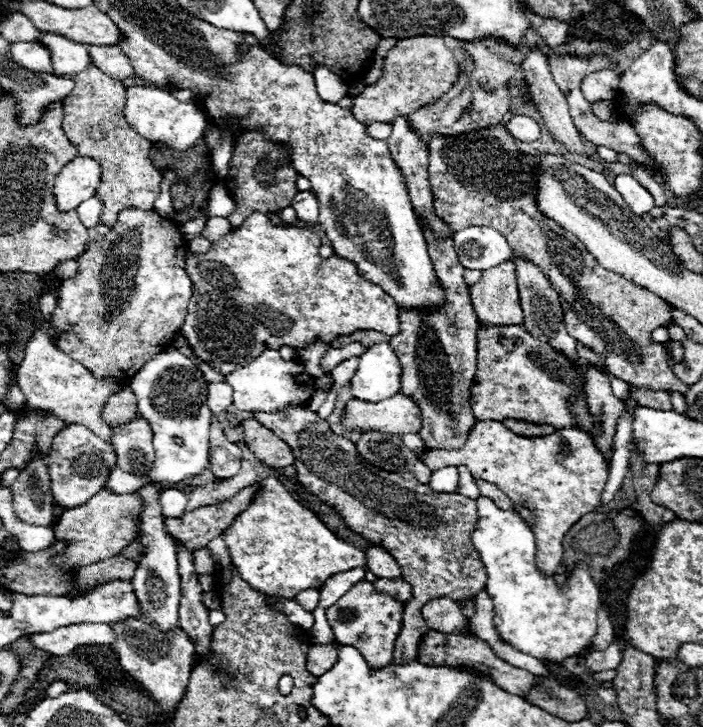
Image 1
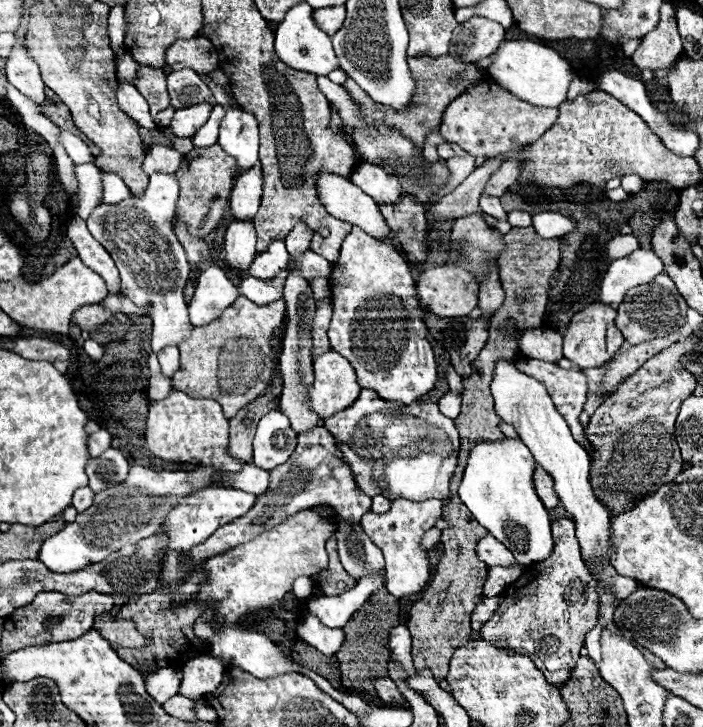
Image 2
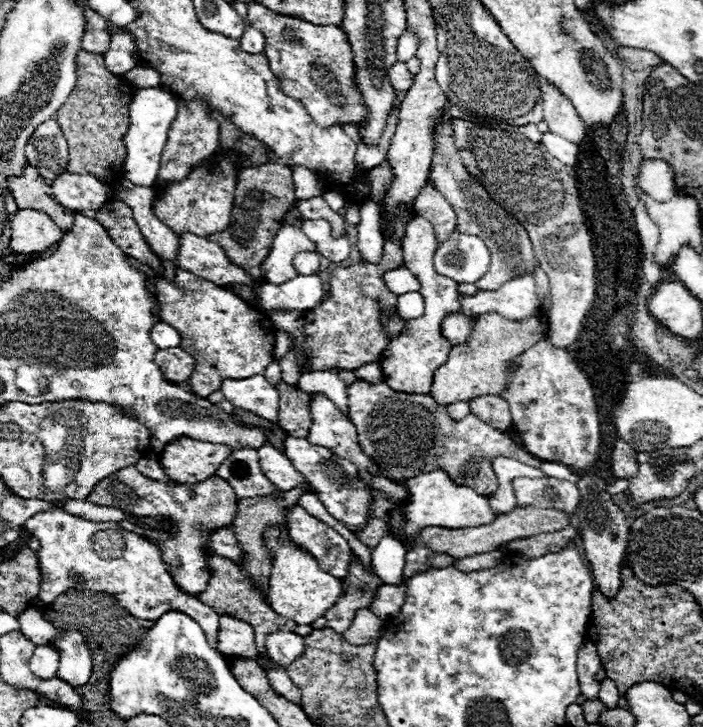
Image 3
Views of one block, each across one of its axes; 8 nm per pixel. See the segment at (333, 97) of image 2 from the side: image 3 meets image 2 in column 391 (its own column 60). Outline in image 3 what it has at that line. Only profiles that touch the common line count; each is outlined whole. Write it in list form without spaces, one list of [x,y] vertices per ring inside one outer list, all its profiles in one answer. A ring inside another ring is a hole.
[[[54,118],[42,122],[34,136],[26,144],[28,164],[34,164],[44,180],[54,180],[66,172],[68,164],[68,142]]]

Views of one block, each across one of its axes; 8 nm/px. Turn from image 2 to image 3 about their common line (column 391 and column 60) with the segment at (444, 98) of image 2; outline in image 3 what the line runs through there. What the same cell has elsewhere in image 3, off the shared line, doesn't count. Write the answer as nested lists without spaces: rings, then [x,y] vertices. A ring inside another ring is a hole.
[[[86,50],[78,54],[76,78],[74,92],[56,112],[56,120],[70,146],[66,172],[92,174],[104,184],[114,184],[124,178],[124,136],[130,126],[130,102],[134,88],[122,76],[106,70],[104,58],[100,54],[90,54]]]

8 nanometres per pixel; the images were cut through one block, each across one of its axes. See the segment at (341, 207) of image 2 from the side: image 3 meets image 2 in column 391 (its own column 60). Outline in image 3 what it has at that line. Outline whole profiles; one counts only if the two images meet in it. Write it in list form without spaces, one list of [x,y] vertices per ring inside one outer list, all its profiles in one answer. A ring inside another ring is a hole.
[[[18,210],[12,224],[10,250],[20,254],[38,254],[62,238],[58,224],[40,210]]]

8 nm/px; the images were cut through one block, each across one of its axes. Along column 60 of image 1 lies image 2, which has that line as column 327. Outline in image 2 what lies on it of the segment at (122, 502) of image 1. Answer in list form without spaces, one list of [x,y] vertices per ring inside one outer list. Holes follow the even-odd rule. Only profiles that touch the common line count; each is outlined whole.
[[[302,510],[254,540],[210,558],[204,564],[208,582],[200,590],[200,600],[214,600],[218,606],[216,618],[220,622],[228,620],[228,624],[238,622],[248,612],[274,606],[292,590],[298,576],[314,576],[328,566],[324,544],[332,536],[332,528],[336,528],[334,516]]]

